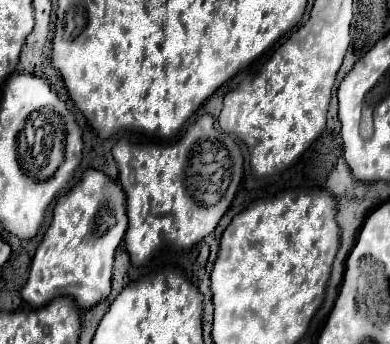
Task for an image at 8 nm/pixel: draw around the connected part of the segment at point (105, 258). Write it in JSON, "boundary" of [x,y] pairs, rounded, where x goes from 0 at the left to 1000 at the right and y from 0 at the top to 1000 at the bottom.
{"boundary":[[[221,494],[210,523],[149,576],[138,640],[82,756],[77,802],[56,837],[56,866],[82,895],[103,895],[149,860],[185,860],[210,901],[277,866],[287,843],[292,733],[328,663],[323,570],[303,529],[256,494]]]}

